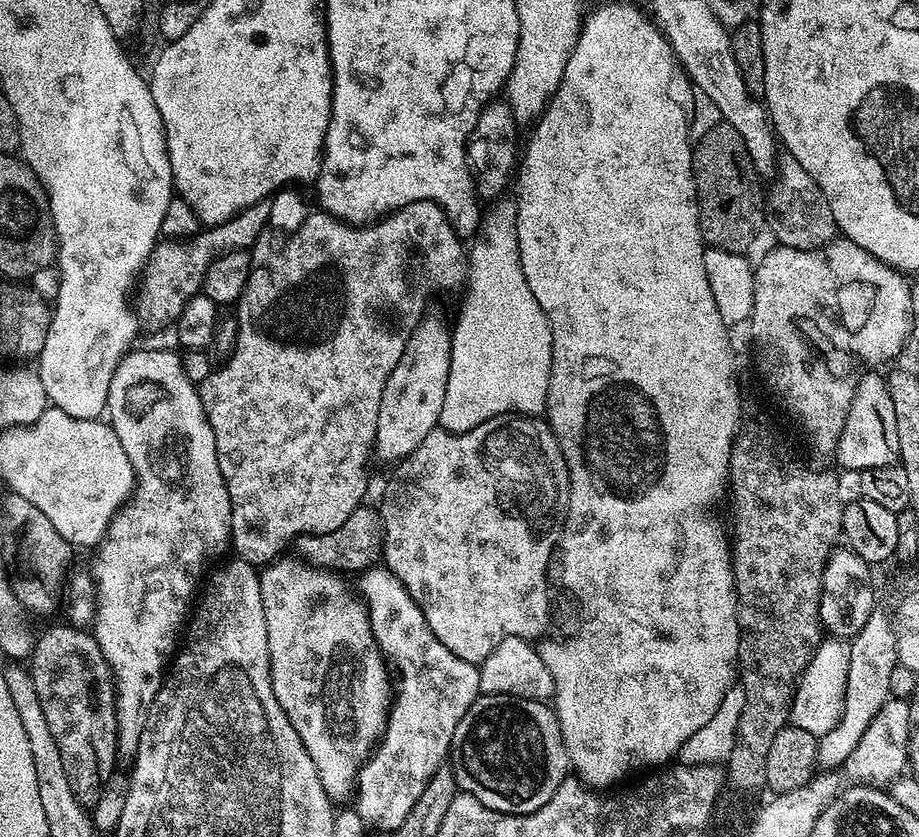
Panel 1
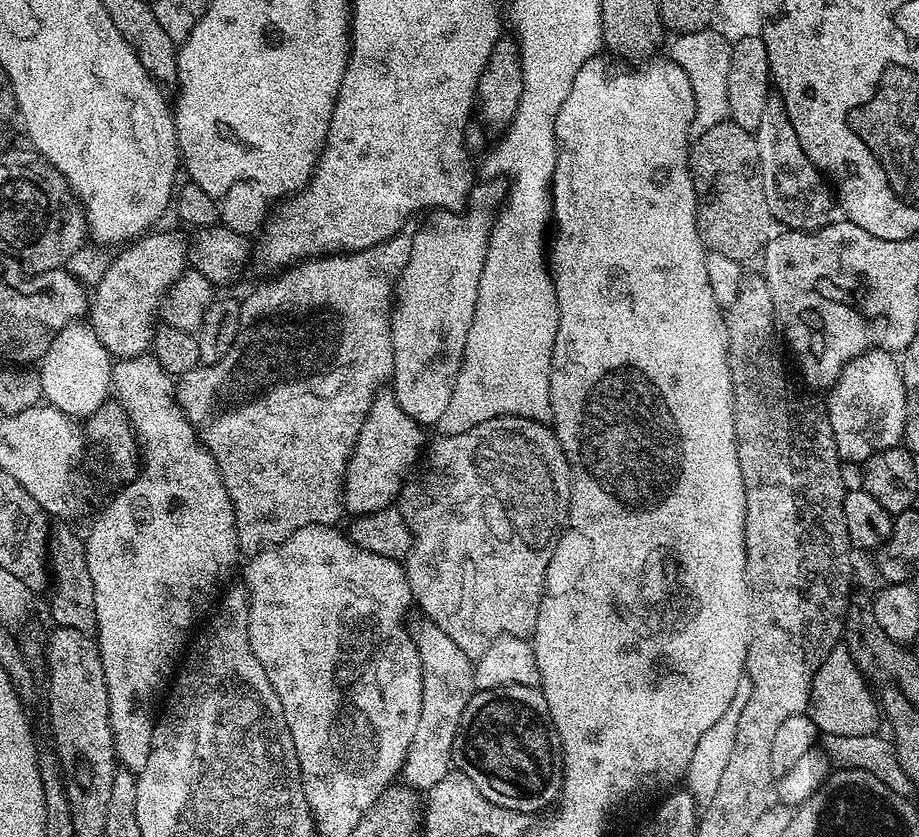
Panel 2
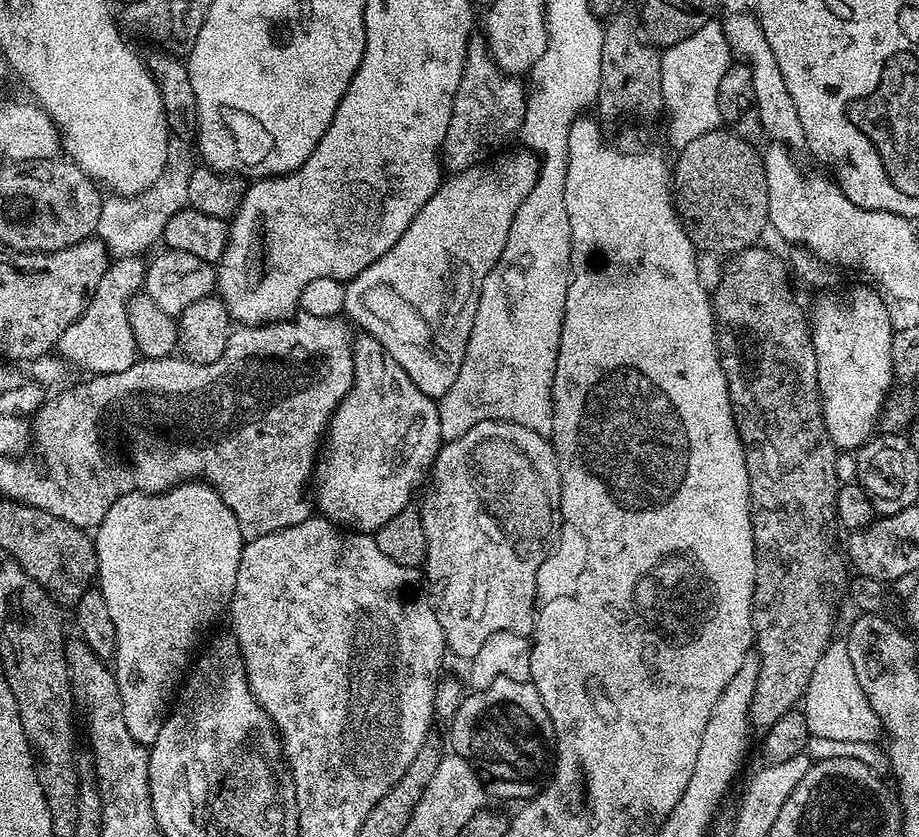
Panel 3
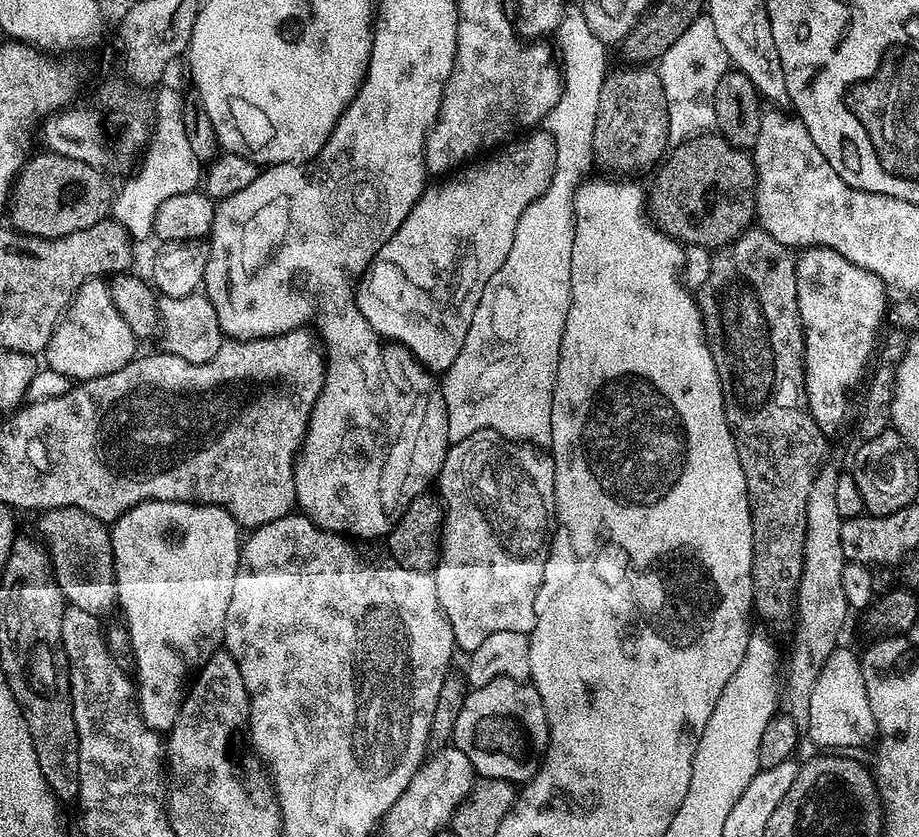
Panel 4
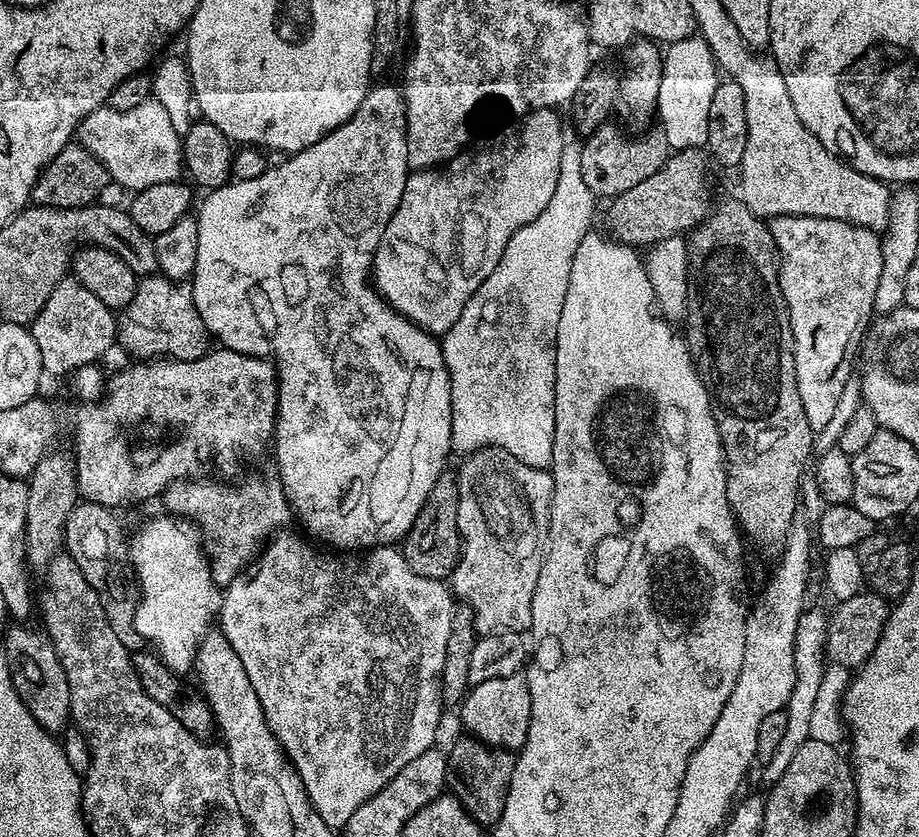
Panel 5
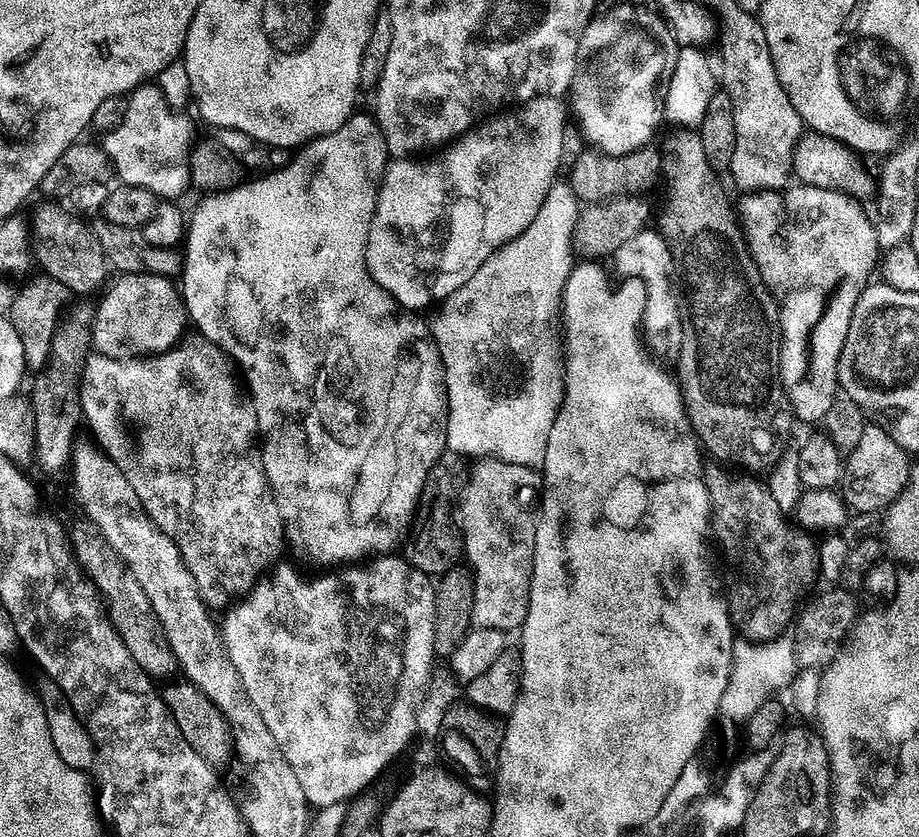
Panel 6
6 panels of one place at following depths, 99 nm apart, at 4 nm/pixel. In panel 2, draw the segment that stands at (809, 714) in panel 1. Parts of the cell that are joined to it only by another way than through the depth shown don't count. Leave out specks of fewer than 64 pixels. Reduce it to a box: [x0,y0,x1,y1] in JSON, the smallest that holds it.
[810,646,882,735]

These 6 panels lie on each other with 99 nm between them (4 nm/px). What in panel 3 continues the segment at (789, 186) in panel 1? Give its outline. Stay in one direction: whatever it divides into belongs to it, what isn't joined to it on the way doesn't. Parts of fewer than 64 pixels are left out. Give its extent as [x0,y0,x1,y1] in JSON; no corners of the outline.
[722,11,804,146]

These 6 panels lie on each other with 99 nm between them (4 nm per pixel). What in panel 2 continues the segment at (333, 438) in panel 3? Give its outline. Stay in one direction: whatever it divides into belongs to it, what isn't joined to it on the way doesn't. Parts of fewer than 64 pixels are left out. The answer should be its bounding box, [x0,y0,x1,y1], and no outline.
[344,390,425,517]

